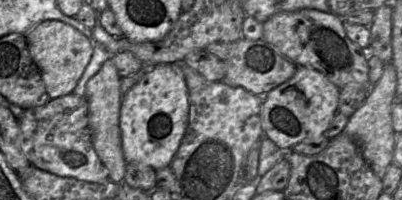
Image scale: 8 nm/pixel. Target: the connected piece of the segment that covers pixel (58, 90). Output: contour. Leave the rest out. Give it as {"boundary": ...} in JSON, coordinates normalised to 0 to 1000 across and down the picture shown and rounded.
{"boundary":[[[147,100],[104,105],[62,180],[75,275],[100,350],[124,495],[179,465],[226,295],[236,220],[231,195]]]}

